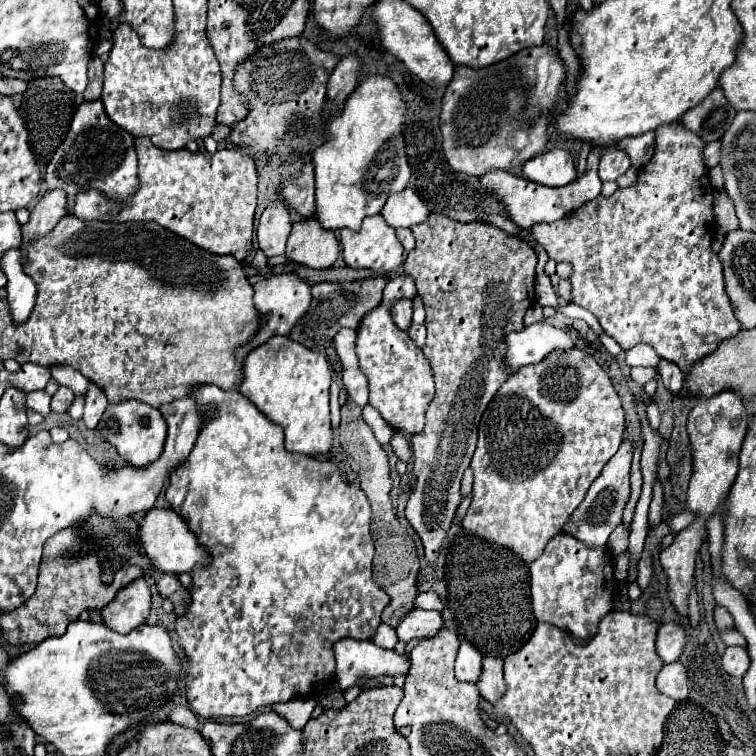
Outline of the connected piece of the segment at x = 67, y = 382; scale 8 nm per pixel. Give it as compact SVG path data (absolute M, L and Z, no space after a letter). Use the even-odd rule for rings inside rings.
M51 367L51 375L53 375L53 379L59 385L73 389L75 395L79 395L79 397L85 397L87 391L89 391L91 381L83 373L79 373L77 369L71 369L71 367Z

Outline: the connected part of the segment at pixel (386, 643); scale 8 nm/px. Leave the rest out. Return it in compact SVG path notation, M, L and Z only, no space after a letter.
M383 623L383 625L379 625L379 631L377 631L377 635L373 637L373 641L375 641L377 645L385 647L385 649L393 649L393 647L395 647L395 643L397 643L399 639L397 639L395 629Z

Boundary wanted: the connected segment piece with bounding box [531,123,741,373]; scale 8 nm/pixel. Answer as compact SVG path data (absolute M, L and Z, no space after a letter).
M679 123L661 125L655 135L655 153L639 171L635 185L617 189L611 197L599 195L565 219L537 223L531 227L531 233L547 249L551 259L571 263L571 301L591 311L603 331L611 335L623 351L647 343L661 359L677 363L679 369L687 373L695 361L715 351L723 339L739 333L741 323L735 319L725 293L723 263L711 249L715 221L713 187L707 175L709 169L701 157L705 143Z

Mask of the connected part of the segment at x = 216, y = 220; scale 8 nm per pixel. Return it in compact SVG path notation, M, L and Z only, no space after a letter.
M137 137L135 151L139 159L139 189L125 203L113 203L95 189L79 191L73 205L75 217L83 221L111 223L155 221L205 251L215 255L233 255L237 261L247 259L253 251L257 167L243 149L229 147L217 151L211 159L205 159L199 151L165 151L155 147L151 139Z

